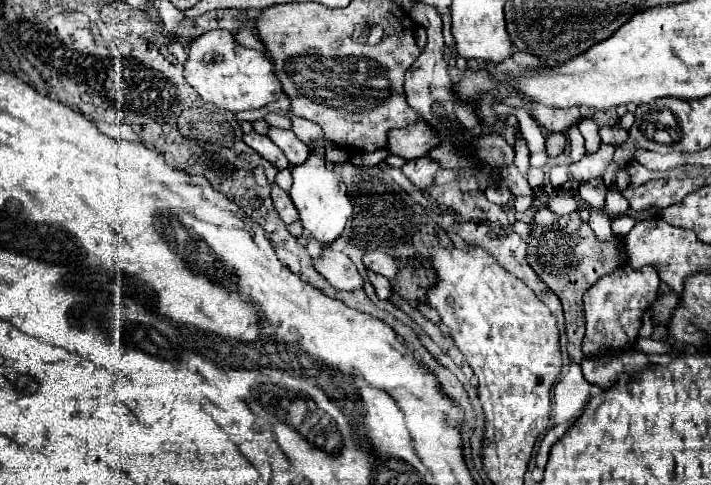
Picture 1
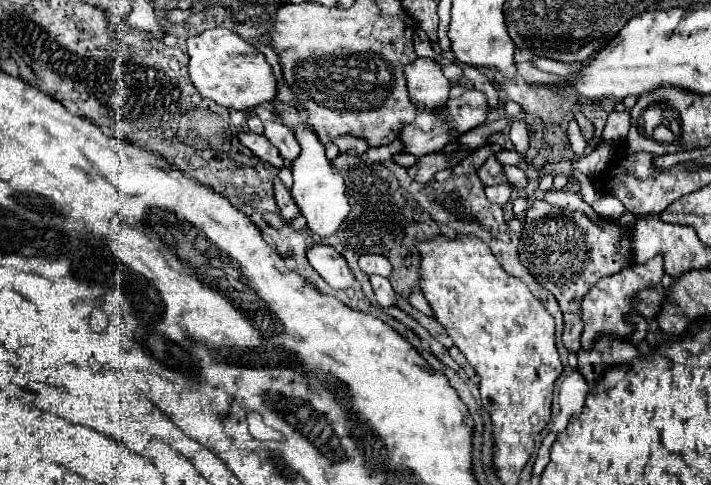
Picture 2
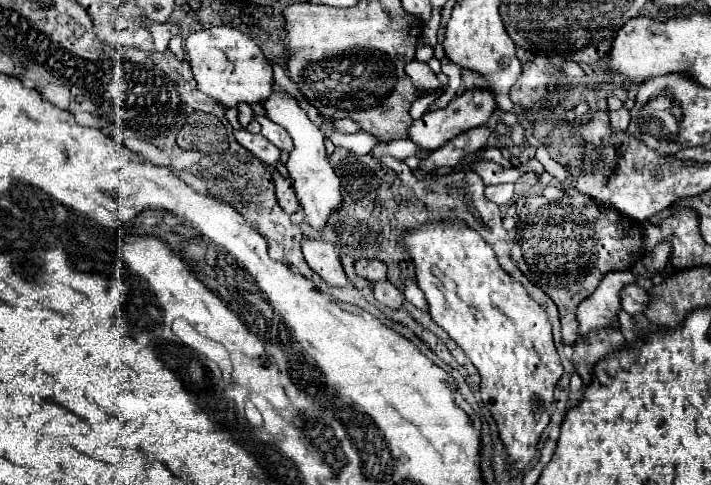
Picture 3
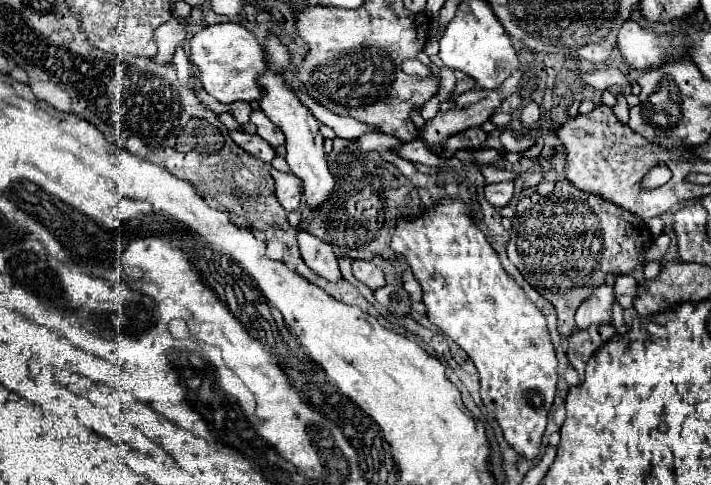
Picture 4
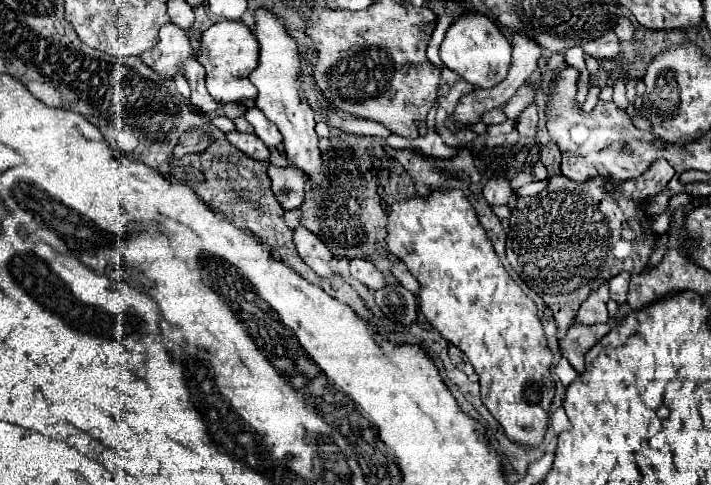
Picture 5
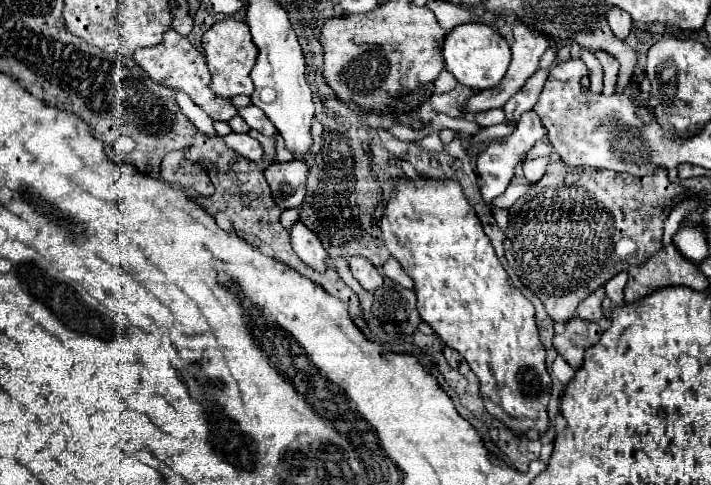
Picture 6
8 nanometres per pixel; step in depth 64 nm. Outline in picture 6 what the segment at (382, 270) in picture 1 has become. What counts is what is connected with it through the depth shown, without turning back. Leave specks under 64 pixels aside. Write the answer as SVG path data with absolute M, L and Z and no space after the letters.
M352 256L350 258L350 270L354 274L354 278L368 290L374 292L376 288L380 288L384 284L382 274L372 266L370 260L362 258L362 256Z

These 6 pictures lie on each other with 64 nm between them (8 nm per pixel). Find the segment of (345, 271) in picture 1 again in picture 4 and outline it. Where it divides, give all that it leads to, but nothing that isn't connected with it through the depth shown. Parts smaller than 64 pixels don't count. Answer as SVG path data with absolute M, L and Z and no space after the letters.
M300 232L298 234L298 246L300 246L300 254L302 254L304 262L318 276L322 276L322 278L326 278L330 282L342 280L336 254L334 254L334 250L332 250L330 244L318 240L316 236L312 236L308 232Z

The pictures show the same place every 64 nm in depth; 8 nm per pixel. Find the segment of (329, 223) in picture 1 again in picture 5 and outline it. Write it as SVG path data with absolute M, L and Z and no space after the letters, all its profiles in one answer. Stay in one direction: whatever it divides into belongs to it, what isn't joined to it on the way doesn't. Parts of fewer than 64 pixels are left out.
M258 10L256 22L258 26L254 28L254 34L256 34L256 40L260 42L260 66L250 74L250 82L258 88L256 106L282 132L284 148L290 164L308 176L312 190L318 190L322 184L326 184L326 174L322 170L322 152L318 148L320 138L314 130L316 126L314 110L308 106L298 80L298 74L300 74L298 44L274 14L266 10Z

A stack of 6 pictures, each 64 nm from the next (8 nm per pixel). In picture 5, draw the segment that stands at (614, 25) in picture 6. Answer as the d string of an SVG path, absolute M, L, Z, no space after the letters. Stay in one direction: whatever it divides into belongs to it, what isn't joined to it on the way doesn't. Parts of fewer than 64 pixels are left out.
M628 18L618 20L618 38L626 40L626 42L634 40L634 26L632 26L632 22Z

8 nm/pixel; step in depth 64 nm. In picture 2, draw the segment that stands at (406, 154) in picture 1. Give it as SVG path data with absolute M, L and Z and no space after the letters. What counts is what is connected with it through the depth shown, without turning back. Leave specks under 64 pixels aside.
M474 88L466 90L462 96L452 98L446 106L446 110L438 110L438 112L420 112L416 116L416 120L406 126L406 130L402 130L402 134L398 136L404 144L404 154L412 154L412 156L424 156L424 154L432 154L436 150L442 150L458 132L464 134L472 128L478 128L480 124L484 124L488 116L488 102L486 96Z

